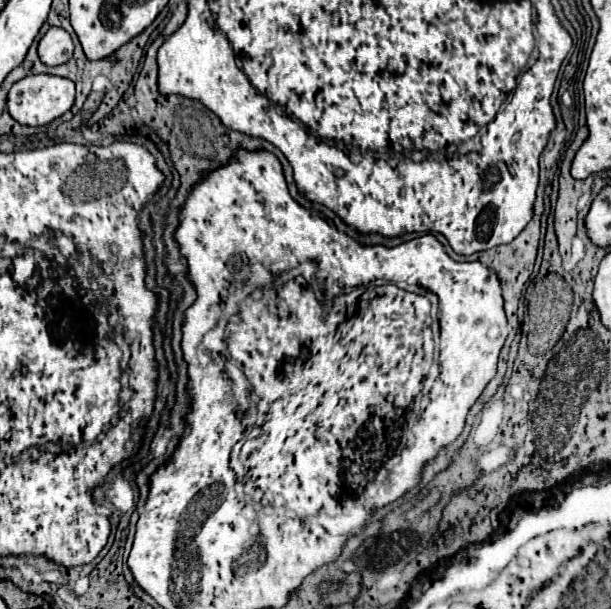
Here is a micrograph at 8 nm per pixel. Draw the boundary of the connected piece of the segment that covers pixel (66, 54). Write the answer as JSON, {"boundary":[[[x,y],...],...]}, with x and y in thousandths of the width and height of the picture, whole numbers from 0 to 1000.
{"boundary":[[[85,43],[69,59],[65,76],[62,76],[65,99],[75,108],[95,108],[95,105],[111,102],[118,95],[118,85],[121,85],[121,69],[115,56],[105,46],[92,46],[92,43]]]}

